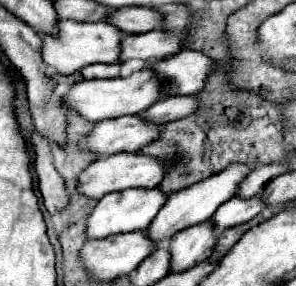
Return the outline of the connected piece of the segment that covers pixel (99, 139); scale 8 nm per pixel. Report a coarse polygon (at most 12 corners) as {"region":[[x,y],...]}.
{"region":[[140,117],[100,121],[80,147],[98,155],[136,153],[162,125]]}

